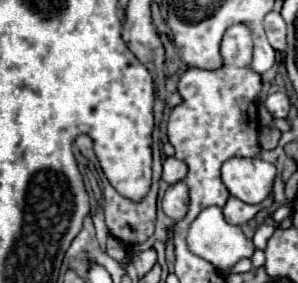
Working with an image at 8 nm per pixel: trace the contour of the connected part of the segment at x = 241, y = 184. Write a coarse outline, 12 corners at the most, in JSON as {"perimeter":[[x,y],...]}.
{"perimeter":[[233,157],[221,169],[229,193],[263,203],[273,189],[275,165]]}

